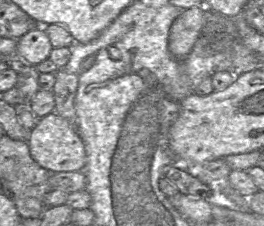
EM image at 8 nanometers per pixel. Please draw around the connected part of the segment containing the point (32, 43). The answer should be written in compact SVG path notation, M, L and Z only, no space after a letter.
M42 25L17 40L16 52L25 63L36 66L49 57L53 46L45 31L46 26Z

